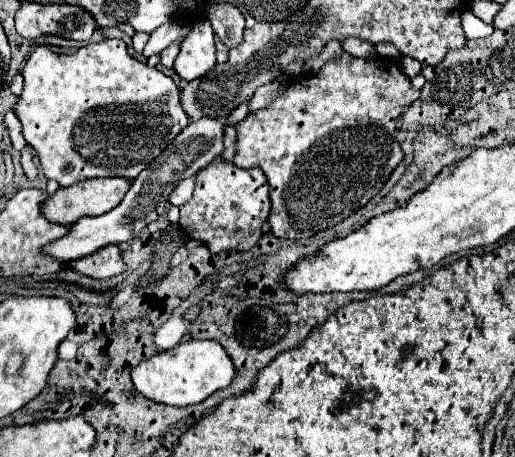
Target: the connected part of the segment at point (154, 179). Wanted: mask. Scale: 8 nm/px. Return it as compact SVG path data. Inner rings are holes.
M202 117L198 121L192 121L186 129L180 131L176 141L172 141L166 147L166 153L156 157L140 175L138 179L130 185L128 193L124 195L122 203L114 207L112 211L100 215L100 217L82 217L78 219L72 227L70 233L52 245L44 249L44 253L60 259L60 261L72 261L78 257L86 257L94 251L98 251L102 245L108 243L122 243L134 239L136 233L140 233L148 223L156 221L164 209L166 209L166 197L174 191L174 187L186 179L194 177L200 169L210 165L214 159L222 157L224 153L224 129L228 123L222 119L212 119L212 117Z

